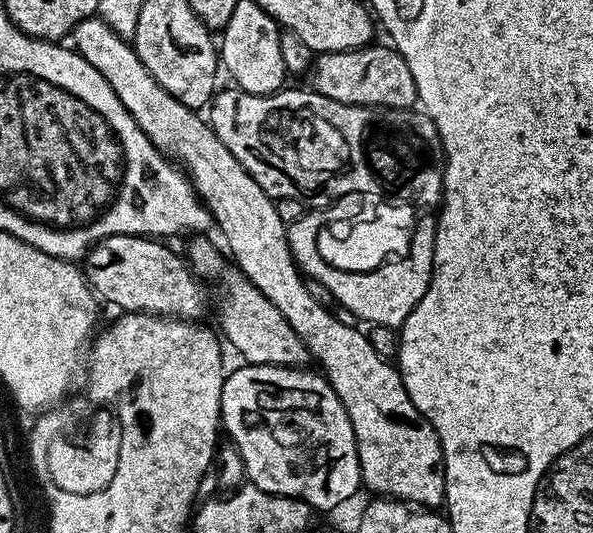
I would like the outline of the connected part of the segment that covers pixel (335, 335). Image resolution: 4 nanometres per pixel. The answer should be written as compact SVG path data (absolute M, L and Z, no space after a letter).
M94 17L74 25L71 43L88 63L95 65L95 69L103 73L107 85L115 89L115 97L123 101L123 109L131 113L135 125L139 125L139 129L161 150L162 155L180 164L189 176L189 182L192 183L198 199L205 204L209 216L213 218L216 230L221 230L226 243L224 246L227 251L229 246L228 254L232 262L245 274L247 281L251 281L251 285L255 285L255 289L259 289L259 293L263 293L263 297L267 297L267 301L271 301L271 305L275 305L275 309L279 309L279 313L287 317L291 329L295 329L303 345L307 345L312 362L318 363L316 366L339 397L343 409L347 409L347 417L351 417L362 484L366 488L370 487L372 494L377 497L400 499L403 503L412 503L426 509L440 508L445 502L445 458L441 455L441 438L438 437L437 430L421 416L419 409L415 409L401 379L400 370L394 364L392 367L373 348L372 341L363 332L352 327L352 322L349 324L336 319L330 308L319 305L319 301L315 301L315 297L307 293L306 276L293 260L289 229L279 217L275 200L263 189L259 189L255 177L251 177L251 173L247 173L247 169L243 169L243 165L235 161L231 149L227 149L227 145L219 141L212 127L202 116L201 119L197 116L200 114L194 108L183 105L183 101L175 101L175 97L171 97L171 93L167 93L167 89L159 85L159 81L147 71L147 65L139 61L136 49L126 36L115 33L111 25L107 25L99 17Z

